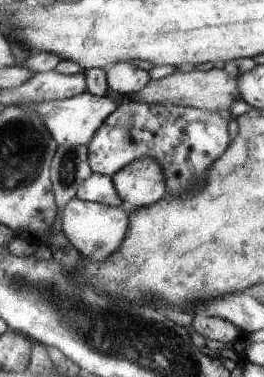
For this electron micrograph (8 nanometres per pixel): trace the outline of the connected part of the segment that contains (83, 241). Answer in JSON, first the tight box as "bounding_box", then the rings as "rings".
{"bounding_box":[60,197,130,262],"rings":[[[74,197],[61,211],[60,227],[68,241],[82,257],[93,262],[103,262],[120,249],[129,228],[130,221],[120,206],[109,206],[98,202],[87,202]]]}

